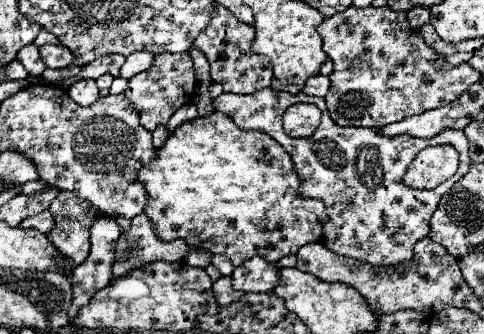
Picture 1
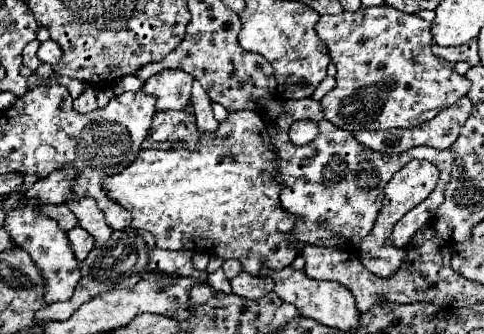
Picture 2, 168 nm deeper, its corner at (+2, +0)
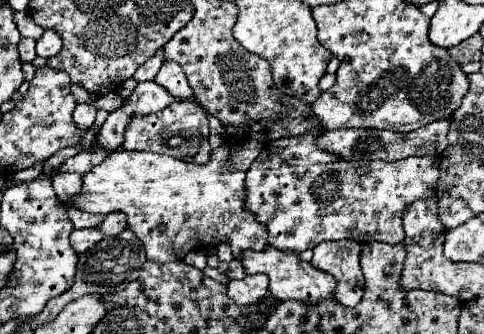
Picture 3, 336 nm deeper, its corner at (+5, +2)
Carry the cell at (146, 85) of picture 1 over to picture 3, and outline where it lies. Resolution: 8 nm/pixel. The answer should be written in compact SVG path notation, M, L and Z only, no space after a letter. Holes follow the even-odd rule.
M166 61L160 67L160 71L158 71L154 81L158 85L166 87L170 91L170 95L176 97L176 99L190 99L192 97L192 89L188 85L188 79L182 73L182 67L178 63L174 63L174 61Z

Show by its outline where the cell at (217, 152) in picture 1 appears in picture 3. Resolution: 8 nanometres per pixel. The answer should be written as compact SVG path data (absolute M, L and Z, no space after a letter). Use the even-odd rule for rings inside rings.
M228 137L224 147L218 147L214 149L212 153L212 161L206 163L206 165L190 165L186 161L178 161L174 157L166 157L166 155L160 155L160 153L144 153L144 151L124 151L124 149L118 149L118 153L110 153L110 157L106 157L100 165L92 167L88 173L82 175L82 191L70 199L70 207L76 207L80 211L88 211L88 213L100 213L100 215L108 215L112 211L122 211L126 213L128 217L128 229L142 241L144 249L146 249L146 257L150 261L156 261L156 263L170 263L170 261L182 261L190 251L202 251L202 249L210 249L210 247L216 247L220 241L228 239L230 245L232 245L232 253L236 259L242 257L242 251L246 249L252 249L252 251L260 251L264 249L268 243L266 243L266 229L262 229L262 225L258 225L258 221L254 221L254 217L250 217L242 205L244 205L244 177L246 177L246 171L248 167L252 165L252 161L262 153L262 145L258 141L254 141L252 137Z

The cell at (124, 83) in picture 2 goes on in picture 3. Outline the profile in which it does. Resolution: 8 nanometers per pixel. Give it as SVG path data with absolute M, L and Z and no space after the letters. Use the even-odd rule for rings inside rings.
M160 49L152 59L148 59L136 73L134 73L134 79L136 81L148 81L148 79L154 79L158 69L162 67L162 61L164 61L164 49Z

